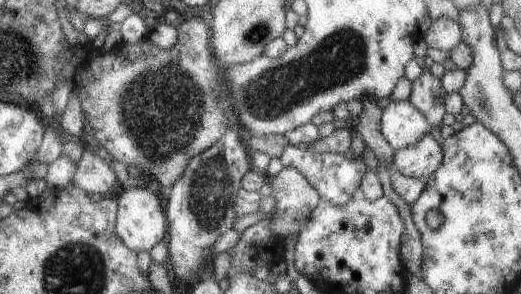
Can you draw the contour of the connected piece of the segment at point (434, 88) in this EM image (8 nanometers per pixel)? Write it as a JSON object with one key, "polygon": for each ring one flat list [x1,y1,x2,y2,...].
{"polygon":[[423,69,419,77,412,82,409,99,417,109,421,109,428,118,429,125,441,127,446,111,448,91,443,87,442,79,433,75,431,69]]}

